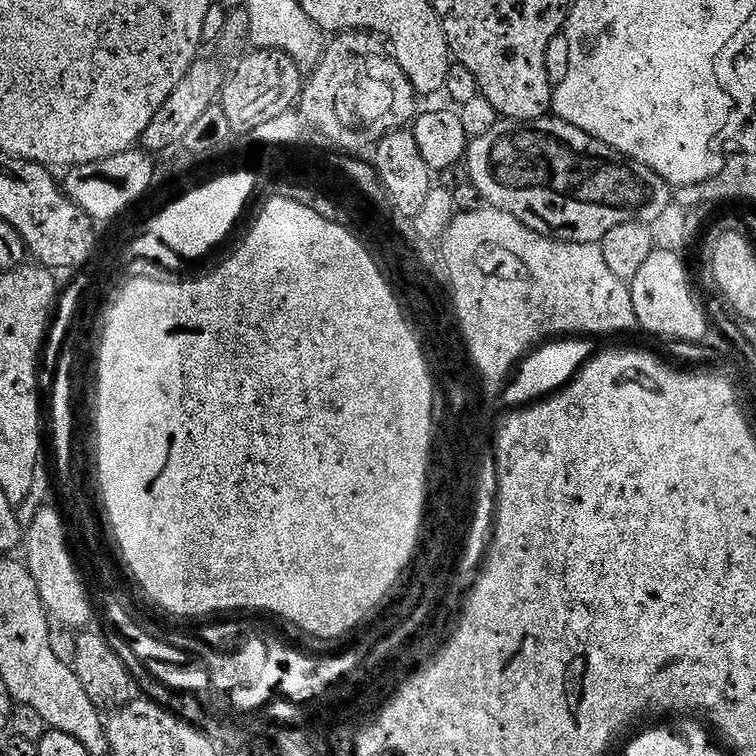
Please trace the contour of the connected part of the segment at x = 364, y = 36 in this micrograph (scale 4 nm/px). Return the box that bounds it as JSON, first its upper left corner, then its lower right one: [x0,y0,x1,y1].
[298,32,418,150]

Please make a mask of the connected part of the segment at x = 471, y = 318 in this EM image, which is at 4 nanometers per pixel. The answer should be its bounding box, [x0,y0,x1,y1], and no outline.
[448,206,637,381]

